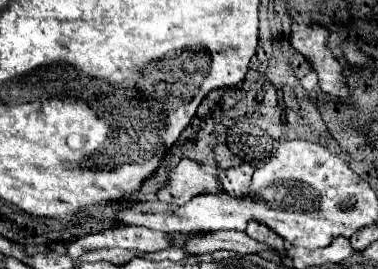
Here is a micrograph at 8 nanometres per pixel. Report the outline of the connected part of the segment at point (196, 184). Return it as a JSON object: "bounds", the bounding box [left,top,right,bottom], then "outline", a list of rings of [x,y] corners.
{"bounds":[158,159,218,205],"outline":[[[182,159],[168,171],[168,181],[158,189],[158,199],[174,205],[188,203],[198,193],[216,193],[218,179],[192,159]]]}

